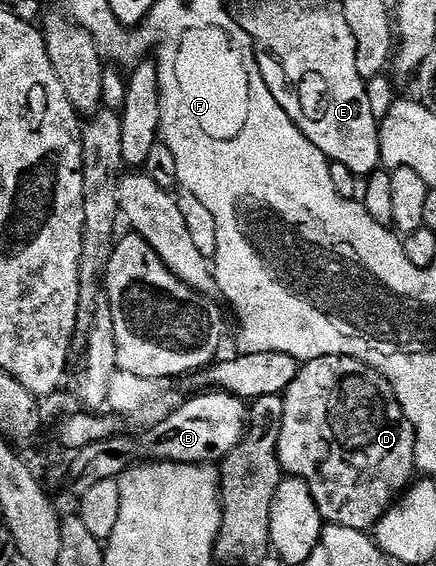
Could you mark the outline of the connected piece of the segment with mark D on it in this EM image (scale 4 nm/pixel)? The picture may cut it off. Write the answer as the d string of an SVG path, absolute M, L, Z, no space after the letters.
M329 355L306 362L282 398L279 464L284 474L300 477L309 487L324 522L374 530L417 473L415 428L408 423L401 403L397 403L391 384L376 369L357 359Z

